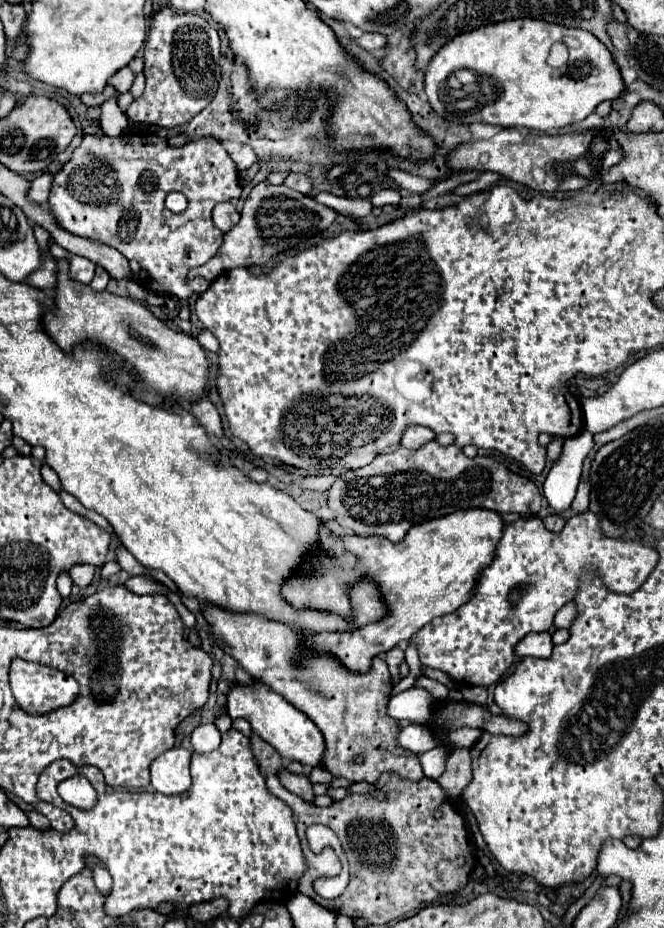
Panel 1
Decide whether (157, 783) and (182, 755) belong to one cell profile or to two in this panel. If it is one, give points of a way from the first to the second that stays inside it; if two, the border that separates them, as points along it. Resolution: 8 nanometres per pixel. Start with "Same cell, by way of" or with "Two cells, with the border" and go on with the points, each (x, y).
Same cell, by way of (175, 770)

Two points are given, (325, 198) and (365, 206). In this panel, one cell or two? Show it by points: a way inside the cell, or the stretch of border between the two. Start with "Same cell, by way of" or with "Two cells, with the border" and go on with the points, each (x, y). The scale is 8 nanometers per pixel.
Same cell, by way of (345, 205)

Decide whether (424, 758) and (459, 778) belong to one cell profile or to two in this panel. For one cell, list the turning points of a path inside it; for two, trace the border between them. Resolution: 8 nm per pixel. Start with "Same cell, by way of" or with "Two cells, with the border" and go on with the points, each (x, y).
Two cells, with the border (437, 780), (445, 772), (445, 761), (448, 755), (449, 747)

